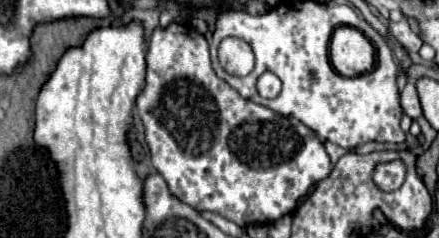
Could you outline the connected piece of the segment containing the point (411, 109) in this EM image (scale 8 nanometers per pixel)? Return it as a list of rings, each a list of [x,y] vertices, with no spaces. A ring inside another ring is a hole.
[[[409,81],[405,89],[401,91],[401,107],[403,107],[403,113],[409,115],[411,119],[421,115],[421,105],[419,105],[419,97],[417,97],[417,89],[413,81]]]

